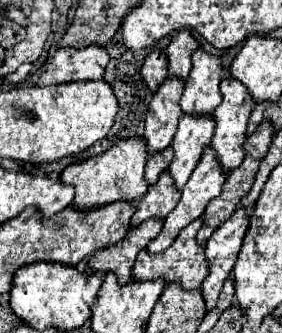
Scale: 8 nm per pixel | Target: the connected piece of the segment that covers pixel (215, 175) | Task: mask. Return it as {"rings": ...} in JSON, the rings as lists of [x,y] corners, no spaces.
{"rings":[[[206,146],[204,152],[202,152],[202,158],[200,158],[200,162],[198,162],[198,166],[194,168],[194,172],[192,172],[192,176],[190,176],[190,180],[188,180],[186,186],[182,188],[182,198],[180,198],[180,202],[178,202],[176,208],[166,216],[162,232],[146,246],[146,250],[150,250],[150,252],[164,252],[164,250],[176,240],[178,232],[180,232],[184,226],[188,226],[192,220],[196,220],[196,218],[200,218],[200,216],[204,214],[206,204],[222,192],[222,184],[224,184],[224,180],[226,180],[226,174],[224,174],[224,170],[220,170],[220,164],[218,164],[218,162],[220,162],[220,160],[216,158],[216,152],[212,152],[212,146]]]}

